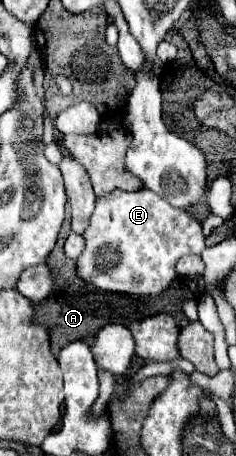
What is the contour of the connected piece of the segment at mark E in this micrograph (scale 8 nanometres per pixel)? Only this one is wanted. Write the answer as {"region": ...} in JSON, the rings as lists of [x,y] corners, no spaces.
{"region":[[[149,189],[111,191],[109,195],[99,197],[95,213],[83,237],[87,243],[85,251],[77,259],[77,275],[103,291],[127,295],[155,295],[165,291],[177,277],[175,273],[177,259],[187,253],[201,253],[205,249],[205,237],[199,221],[185,211],[173,209],[165,199],[161,199]]]}

